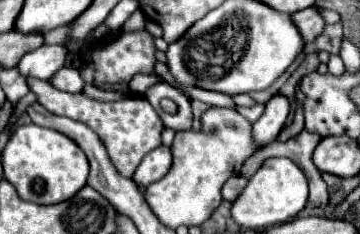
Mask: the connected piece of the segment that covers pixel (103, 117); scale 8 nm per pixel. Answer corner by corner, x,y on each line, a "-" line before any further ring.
33,79
31,89
47,111
51,111
55,115
65,115
73,121
81,121
81,123
89,125
99,135
101,143
105,143
111,163
123,177
131,177
133,171
137,169
137,165
141,163
141,159
149,151
157,149
161,145
161,133
163,133
165,125
159,119
159,115
155,113
155,109
151,107
151,103
141,95
129,95
119,101
97,101
83,93
77,93
77,95
61,93
55,87
47,85
47,81
41,81
41,79

